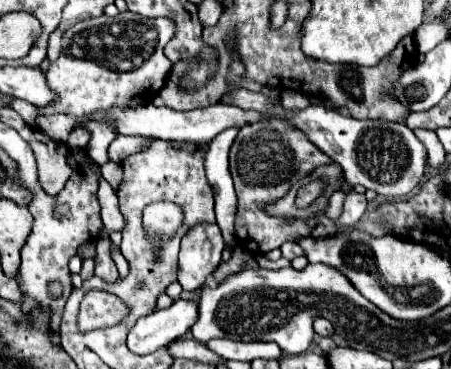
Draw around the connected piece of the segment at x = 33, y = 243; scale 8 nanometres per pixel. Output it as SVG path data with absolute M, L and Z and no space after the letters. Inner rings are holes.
M70 149L68 155L68 163L74 171L80 173L80 181L68 181L66 187L56 195L48 195L44 193L44 189L38 183L38 173L26 173L22 181L22 185L26 189L32 189L32 193L36 193L36 197L32 199L30 213L34 215L34 227L32 233L22 249L22 265L20 265L20 291L24 295L22 299L22 313L30 313L36 307L46 307L52 311L50 317L50 341L54 345L60 345L60 319L62 319L62 311L66 305L66 299L72 291L72 281L70 281L70 271L68 271L68 261L70 257L76 255L78 247L84 245L86 241L94 241L100 237L100 203L96 197L98 191L98 179L100 179L100 167L98 169L90 169L90 157L82 151L82 149ZM50 281L60 281L64 285L64 295L60 299L52 299L48 295L48 283Z

